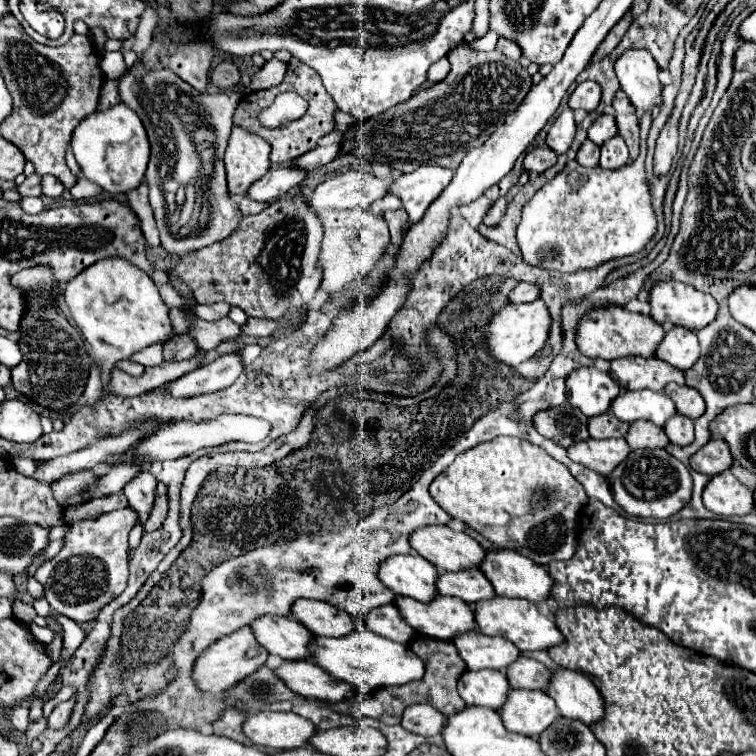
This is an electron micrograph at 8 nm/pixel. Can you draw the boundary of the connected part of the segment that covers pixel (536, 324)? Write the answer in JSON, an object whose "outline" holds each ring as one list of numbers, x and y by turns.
{"outline":[[537,299,533,303,521,303,521,305,509,303,485,327,487,349,491,351,493,357,497,357,497,361,503,361,503,363,515,367,515,365,531,359,537,351,541,351,545,347,545,341,551,331,551,323,553,323,551,313,549,313,545,301,541,301,541,299]]}

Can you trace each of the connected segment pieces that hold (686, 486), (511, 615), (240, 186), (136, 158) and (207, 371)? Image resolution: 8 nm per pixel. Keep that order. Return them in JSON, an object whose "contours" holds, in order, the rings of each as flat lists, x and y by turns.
{"contours":[[[637,449,611,473,607,479,615,501,633,517,667,519,681,511,693,493,693,479,689,469,671,457,665,449]],[[495,597,489,601,479,601,475,605,475,621,481,633,493,637,505,637,511,643,515,643,521,651,549,651,551,647,565,643,565,637,557,629,557,625,545,615,541,615,535,603,521,599,515,601,509,597]],[[233,127,225,151,227,187,231,195,247,195,249,185,267,173,271,167,269,153,271,145,265,139,251,135,241,127]],[[123,103,85,117,73,131,71,147,83,175,111,195,129,193,143,183,149,163,149,139,137,113]],[[241,353,219,355,213,363,189,371,185,377,179,377,171,385,173,397,193,397,199,393,213,393,217,389,229,387,243,373]]]}

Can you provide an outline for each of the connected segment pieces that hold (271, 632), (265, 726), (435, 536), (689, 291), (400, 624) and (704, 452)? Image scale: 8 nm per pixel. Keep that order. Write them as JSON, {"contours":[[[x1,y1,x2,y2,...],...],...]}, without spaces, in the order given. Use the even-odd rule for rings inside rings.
{"contours":[[[259,617,251,623,251,629,257,641,271,653,281,659,311,659,309,641,313,641,313,633,305,629,293,617]],[[259,711,247,717,243,731,255,745,285,751,307,745,317,733,317,727,295,713]],[[421,527,409,541,411,547,441,573,473,569,485,559,485,549,473,537,451,531,449,527]],[[659,281,651,289,649,297,651,317,657,323,671,321,687,329,701,329,717,317,717,301,707,293,693,289,691,285,677,281]],[[393,603,373,609,369,613,365,625,369,631,383,635,391,641,397,641,401,645,409,645,409,641,413,641,413,637,415,637,415,629,411,629,411,625,407,625,403,621,397,605,393,605]],[[711,439,709,445,705,445,701,451,697,451,691,457,689,465,691,465,691,469,695,469,707,477,713,477,713,475,727,471,733,465,733,455,729,453,729,445,725,445,725,441]]]}

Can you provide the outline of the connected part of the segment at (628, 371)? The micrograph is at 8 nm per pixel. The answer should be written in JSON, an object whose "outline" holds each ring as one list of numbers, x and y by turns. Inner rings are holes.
{"outline":[[625,357,611,361,611,377,627,391,639,391,639,389,663,391,667,383,685,385,683,371,655,357,653,359]]}

